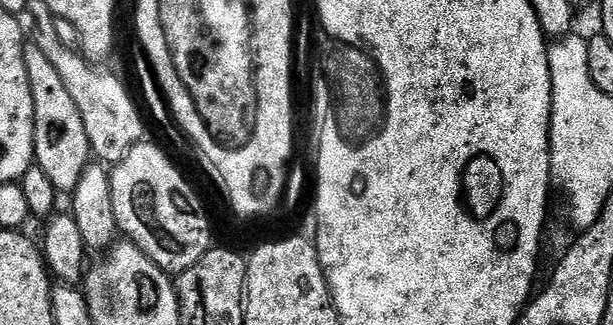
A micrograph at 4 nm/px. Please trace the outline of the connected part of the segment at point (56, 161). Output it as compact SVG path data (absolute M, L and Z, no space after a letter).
M36 45L26 46L25 64L33 98L33 158L55 190L72 193L79 185L85 168L91 163L89 138L83 117L79 117L75 101L71 101L67 85L63 85L63 79L59 73L55 73L55 67L47 61L47 57L43 57Z

